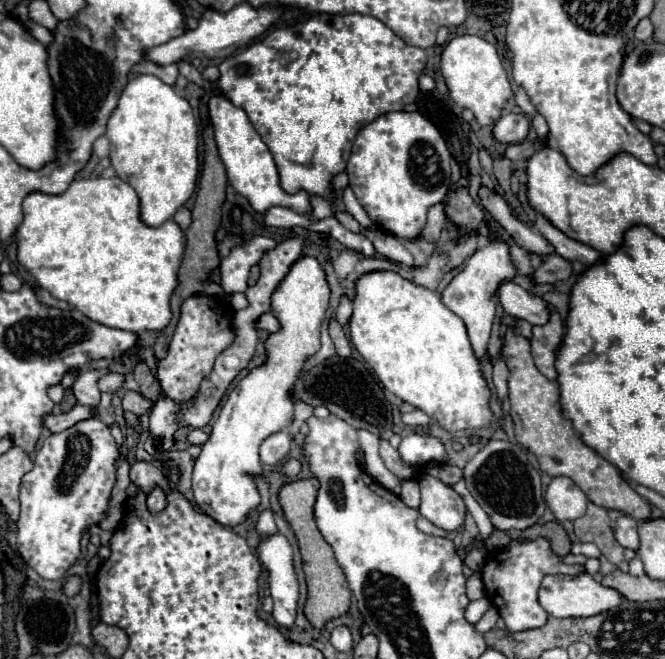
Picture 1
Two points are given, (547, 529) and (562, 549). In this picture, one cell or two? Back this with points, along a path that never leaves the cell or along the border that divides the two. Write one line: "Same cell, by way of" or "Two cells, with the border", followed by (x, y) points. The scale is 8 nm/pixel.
Same cell, by way of (558, 539)

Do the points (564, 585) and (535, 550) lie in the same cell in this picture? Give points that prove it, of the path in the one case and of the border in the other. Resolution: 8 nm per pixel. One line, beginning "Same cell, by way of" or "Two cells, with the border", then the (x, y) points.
Two cells, with the border (549, 616), (539, 603), (539, 589), (542, 585), (542, 580), (547, 575), (555, 575), (555, 573), (565, 573), (567, 575), (587, 573)

